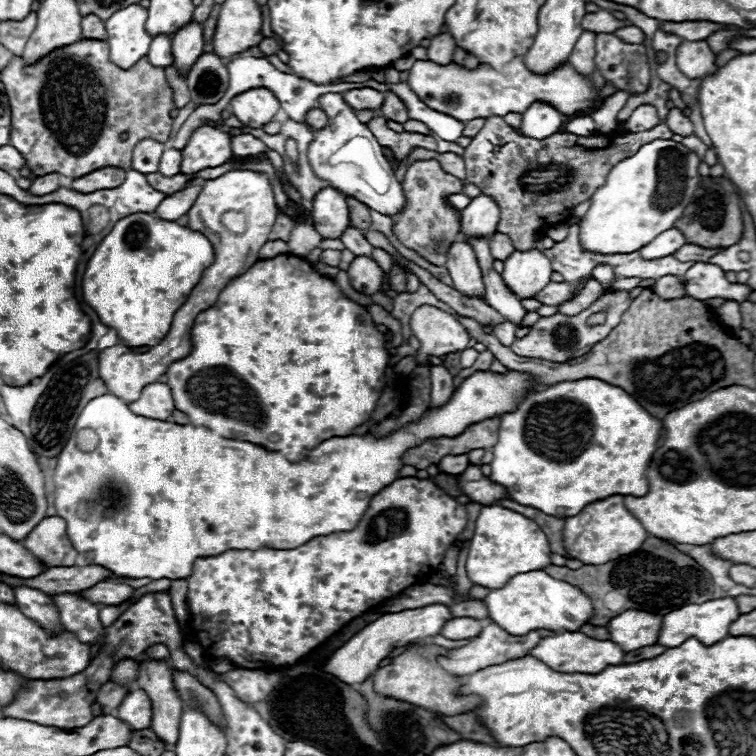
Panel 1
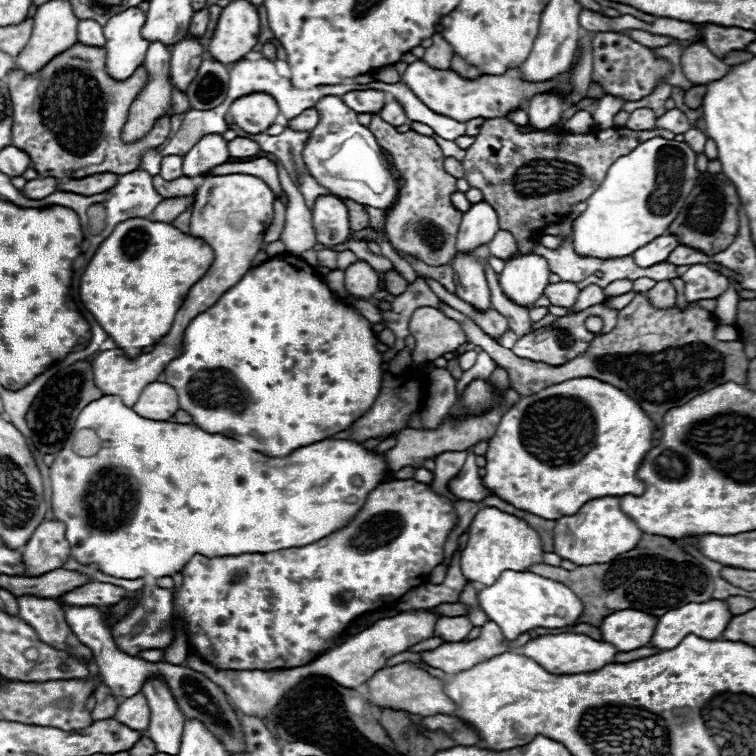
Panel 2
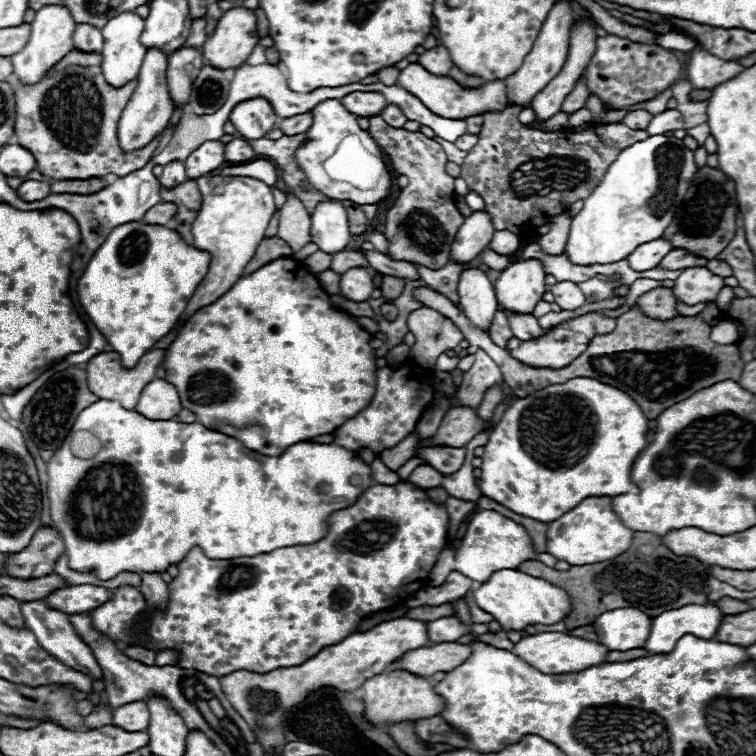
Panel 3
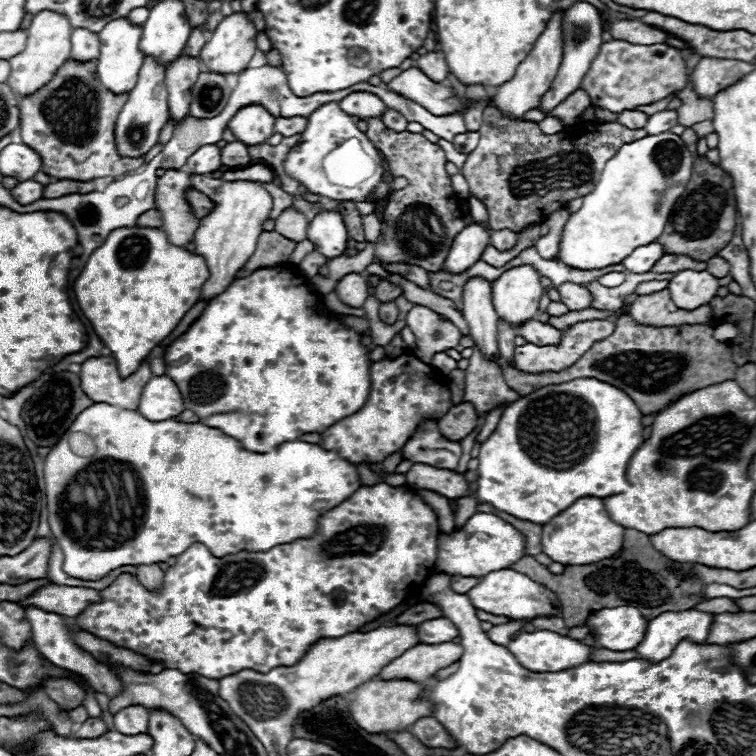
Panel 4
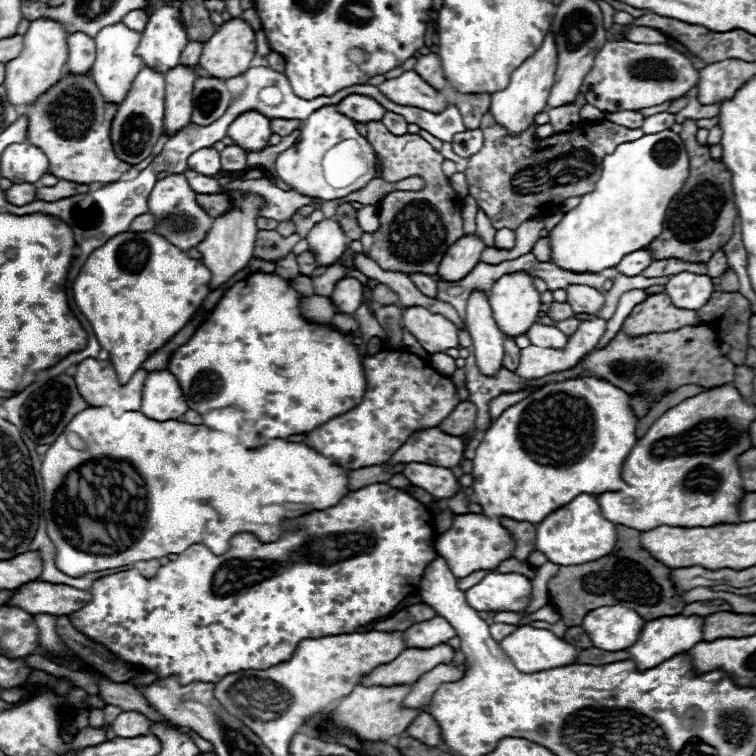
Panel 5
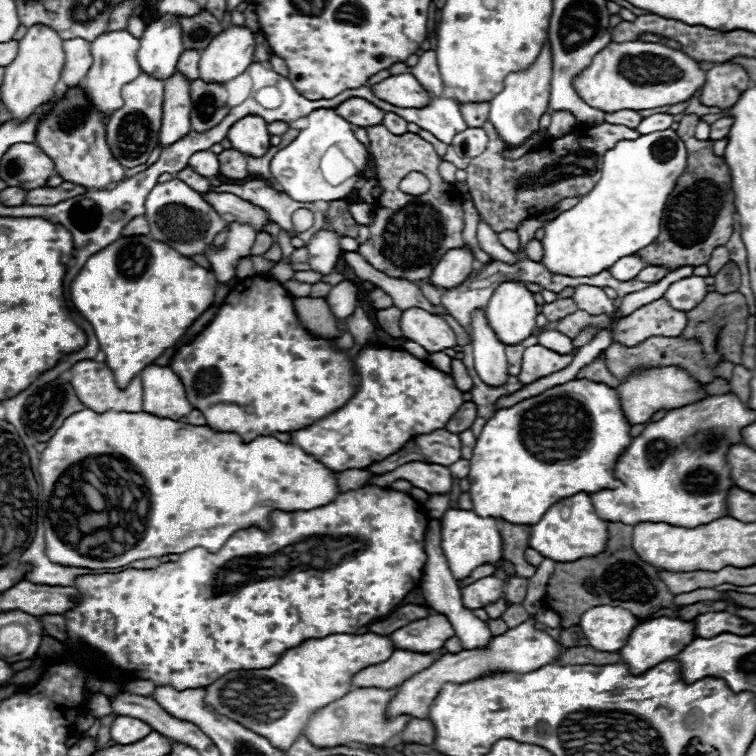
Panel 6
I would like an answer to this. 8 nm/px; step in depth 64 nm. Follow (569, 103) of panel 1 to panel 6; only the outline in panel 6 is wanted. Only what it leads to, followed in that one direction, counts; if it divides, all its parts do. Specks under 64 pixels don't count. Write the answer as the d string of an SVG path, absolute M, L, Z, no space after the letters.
M412 72L388 76L386 80L374 84L372 90L376 92L376 96L398 108L424 108L434 98L434 94L420 86Z

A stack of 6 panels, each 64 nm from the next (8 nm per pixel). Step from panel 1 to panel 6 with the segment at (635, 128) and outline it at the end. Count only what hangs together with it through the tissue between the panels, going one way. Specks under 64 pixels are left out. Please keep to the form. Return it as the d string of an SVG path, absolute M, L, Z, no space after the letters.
M608 112L604 120L610 124L622 124L628 128L636 128L642 122L642 116L638 112Z

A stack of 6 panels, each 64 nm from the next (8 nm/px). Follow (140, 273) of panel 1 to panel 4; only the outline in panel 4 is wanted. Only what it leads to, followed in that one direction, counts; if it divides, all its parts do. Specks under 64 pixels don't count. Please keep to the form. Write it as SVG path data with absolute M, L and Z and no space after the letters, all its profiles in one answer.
M126 226L112 230L106 242L92 252L82 274L74 282L74 292L78 306L84 316L92 322L96 334L110 348L116 358L120 376L130 376L140 362L156 348L182 320L182 316L196 304L200 296L200 288L204 280L208 280L210 272L204 256L188 252L182 246L170 244L166 232L162 228L142 228L142 226Z

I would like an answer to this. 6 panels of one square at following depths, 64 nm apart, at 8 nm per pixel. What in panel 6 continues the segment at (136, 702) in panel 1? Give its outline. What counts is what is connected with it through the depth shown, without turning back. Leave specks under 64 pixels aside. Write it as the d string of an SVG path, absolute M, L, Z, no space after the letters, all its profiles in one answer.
M116 716L116 720L112 722L112 728L110 728L110 736L118 744L132 744L132 742L148 736L150 732L152 732L150 724L146 724L144 720L132 718L132 716Z

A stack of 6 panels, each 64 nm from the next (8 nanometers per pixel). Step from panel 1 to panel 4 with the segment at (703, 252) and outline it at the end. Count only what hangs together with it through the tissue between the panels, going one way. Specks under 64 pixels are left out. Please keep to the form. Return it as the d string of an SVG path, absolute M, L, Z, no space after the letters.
M666 254L662 256L654 266L652 272L680 272L684 268L696 268L696 270L706 270L706 262L692 260L690 256L680 256L680 254Z

